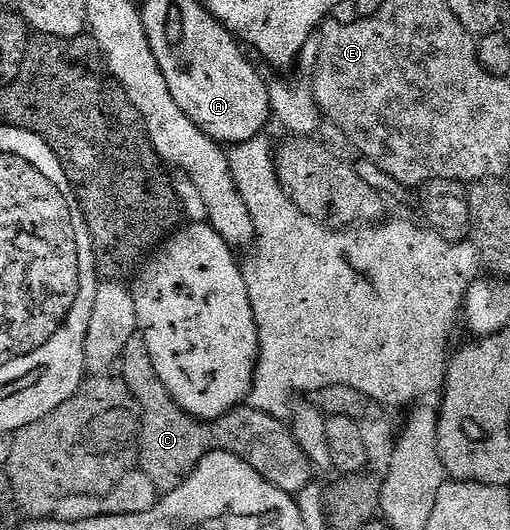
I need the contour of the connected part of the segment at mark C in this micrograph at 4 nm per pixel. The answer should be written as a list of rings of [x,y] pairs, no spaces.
[[[138,334],[127,342],[125,352],[119,361],[120,375],[123,377],[125,385],[131,390],[131,394],[137,399],[137,404],[141,407],[141,455],[139,457],[140,471],[155,482],[158,493],[173,492],[183,483],[187,477],[201,463],[207,454],[212,452],[230,452],[235,454],[240,460],[246,460],[271,486],[290,494],[296,494],[303,490],[314,479],[315,469],[310,464],[307,454],[299,446],[299,442],[293,436],[293,429],[285,420],[277,420],[271,414],[252,406],[238,406],[225,416],[220,416],[217,420],[199,420],[189,412],[184,412],[171,398],[167,386],[157,377],[157,372],[153,369],[151,354],[147,350],[147,342],[144,336]]]

